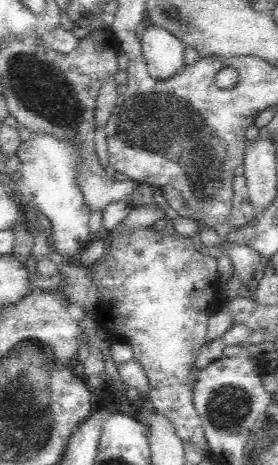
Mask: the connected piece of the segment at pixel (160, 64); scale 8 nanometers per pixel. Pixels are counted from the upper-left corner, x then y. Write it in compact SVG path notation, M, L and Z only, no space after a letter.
M152 26L141 39L143 59L147 63L147 71L156 80L169 80L177 75L184 67L184 49L187 45L179 37L172 35L167 29Z

